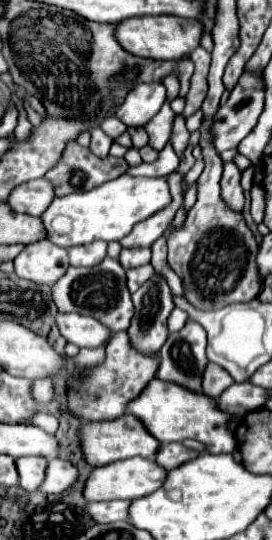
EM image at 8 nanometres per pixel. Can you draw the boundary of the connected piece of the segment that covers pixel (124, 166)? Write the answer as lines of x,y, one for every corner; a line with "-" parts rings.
70,140
60,156
60,160
56,162
54,168
50,168
44,178
50,180
56,188
56,196
68,196
68,194
74,194
74,192
86,192
86,190
92,190
108,180
114,180
122,174
128,172
128,162
124,158
114,158
114,156
106,156
106,158
100,158
100,156
94,156
90,152
90,148
86,146
80,146
76,140

